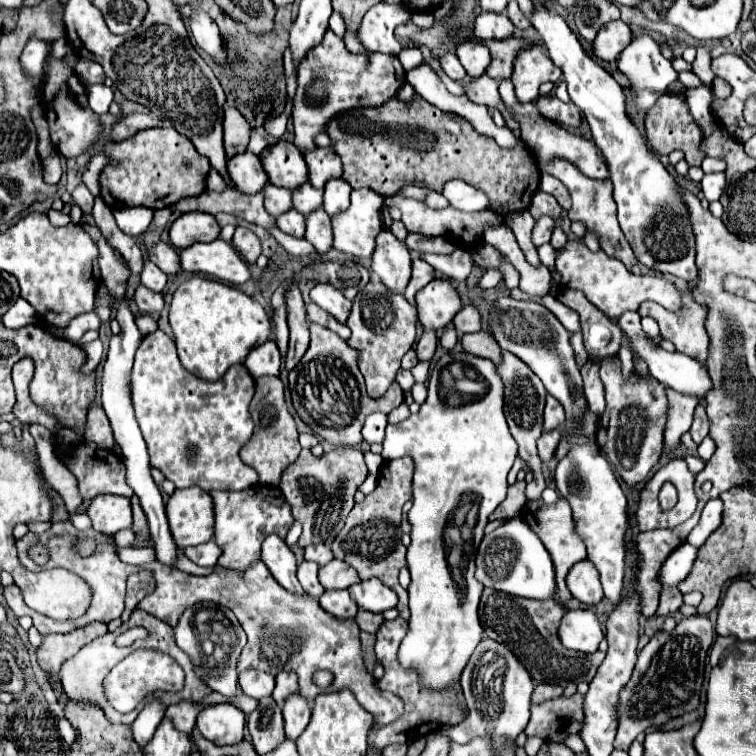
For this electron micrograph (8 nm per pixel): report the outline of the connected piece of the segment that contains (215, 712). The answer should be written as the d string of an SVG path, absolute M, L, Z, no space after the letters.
M215 703L199 713L197 727L203 737L217 745L235 745L245 735L245 715L231 703Z

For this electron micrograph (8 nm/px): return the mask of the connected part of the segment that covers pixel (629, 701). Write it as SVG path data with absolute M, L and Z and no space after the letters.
M691 615L677 623L671 633L655 633L639 651L637 665L629 685L619 693L619 727L615 749L627 751L629 745L645 733L649 725L663 725L683 713L697 709L703 685L705 655L715 639L715 629L709 617Z

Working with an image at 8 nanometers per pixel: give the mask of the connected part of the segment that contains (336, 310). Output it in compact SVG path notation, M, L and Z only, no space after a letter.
M327 283L315 285L311 289L311 301L321 309L325 309L329 315L333 315L339 323L343 325L347 323L347 317L351 313L351 301L347 301L343 293L339 293L333 285L327 285Z

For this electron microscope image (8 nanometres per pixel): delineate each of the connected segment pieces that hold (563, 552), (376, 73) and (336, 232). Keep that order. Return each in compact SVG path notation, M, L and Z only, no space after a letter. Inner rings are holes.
M559 497L553 505L545 505L545 503L539 503L537 511L533 511L533 503L529 501L523 511L521 511L521 517L527 521L527 525L541 537L545 549L549 551L551 559L553 559L553 565L555 565L555 583L557 583L557 591L555 591L555 601L559 605L569 605L569 601L573 599L567 585L565 585L565 575L569 573L569 569L581 559L585 559L585 545L583 541L577 537L575 529L573 529L573 517L571 517L571 507L569 507L569 501Z
M327 31L323 41L307 53L299 65L297 93L293 105L293 125L295 125L295 145L301 151L315 149L315 135L325 129L327 121L337 113L353 107L375 107L383 105L387 99L397 95L399 87L405 83L405 69L399 59L385 53L351 53L345 43Z
M357 189L351 193L351 207L333 217L333 247L347 255L371 257L375 251L375 237L383 229L377 217L377 205L383 197L371 189Z

